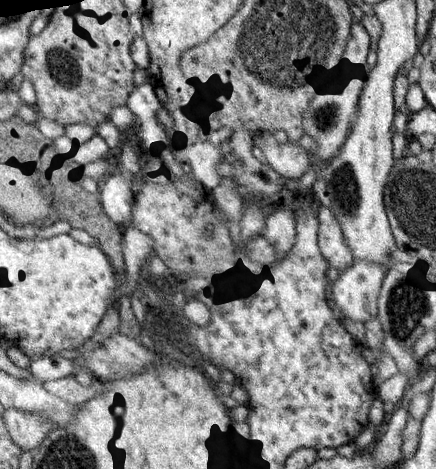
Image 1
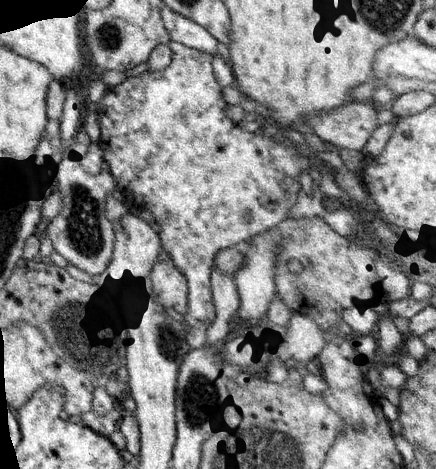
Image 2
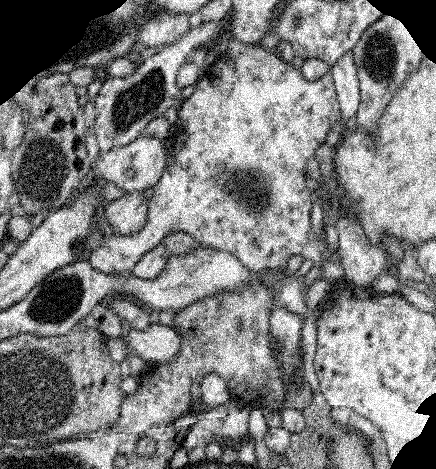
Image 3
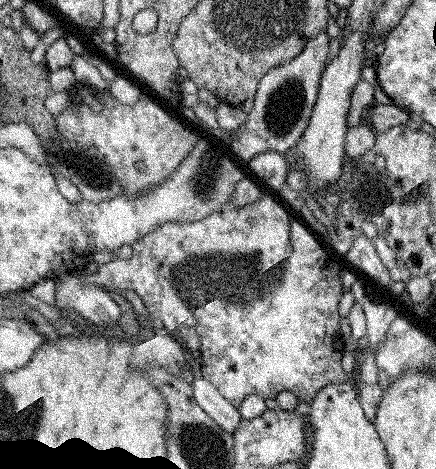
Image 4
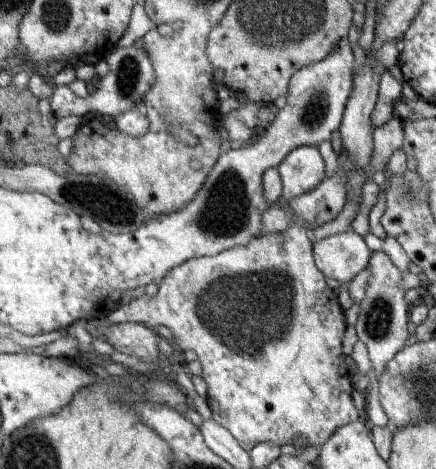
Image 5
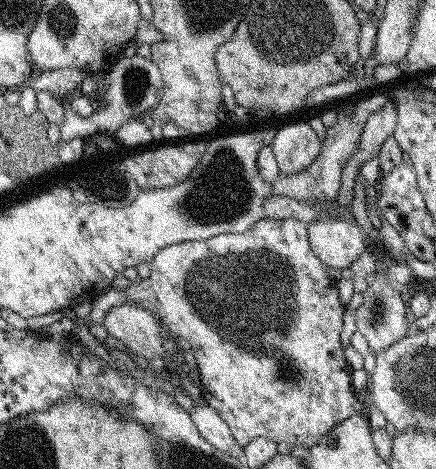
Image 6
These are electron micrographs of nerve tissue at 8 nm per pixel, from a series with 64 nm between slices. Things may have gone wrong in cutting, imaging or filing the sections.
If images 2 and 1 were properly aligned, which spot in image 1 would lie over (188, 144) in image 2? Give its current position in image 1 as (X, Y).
(287, 372)

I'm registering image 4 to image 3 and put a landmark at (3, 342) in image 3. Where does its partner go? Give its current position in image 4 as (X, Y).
(306, 37)

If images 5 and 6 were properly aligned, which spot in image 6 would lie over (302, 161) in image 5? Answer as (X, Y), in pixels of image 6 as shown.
(295, 142)

